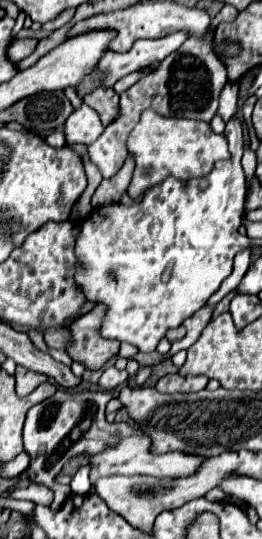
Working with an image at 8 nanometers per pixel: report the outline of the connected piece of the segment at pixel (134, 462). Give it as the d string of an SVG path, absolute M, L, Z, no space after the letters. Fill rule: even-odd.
M130 436L130 438L124 438L118 446L92 456L90 458L92 462L90 482L96 482L98 478L104 478L104 476L132 476L132 474L146 474L146 476L156 476L156 478L188 478L188 476L194 476L200 470L200 466L206 462L204 456L192 456L186 452L156 454L150 448L152 448L150 438Z

